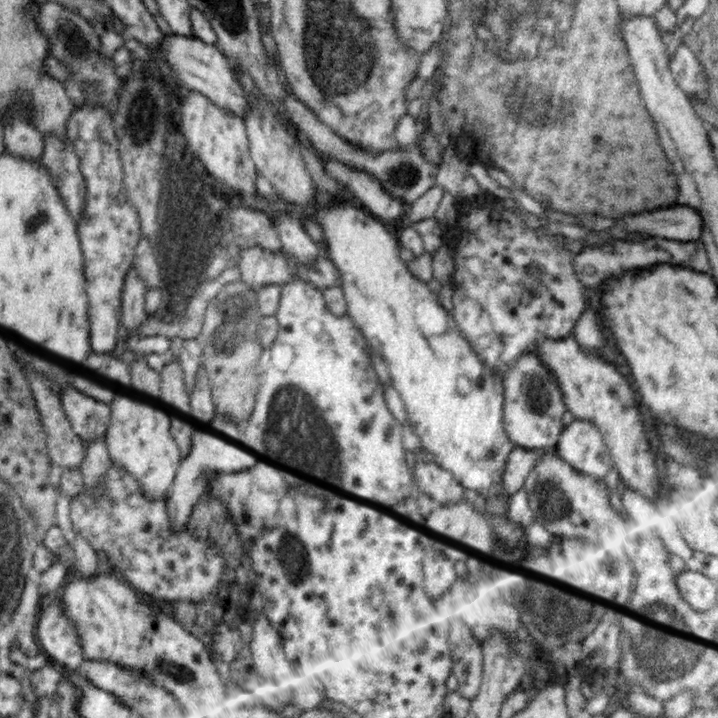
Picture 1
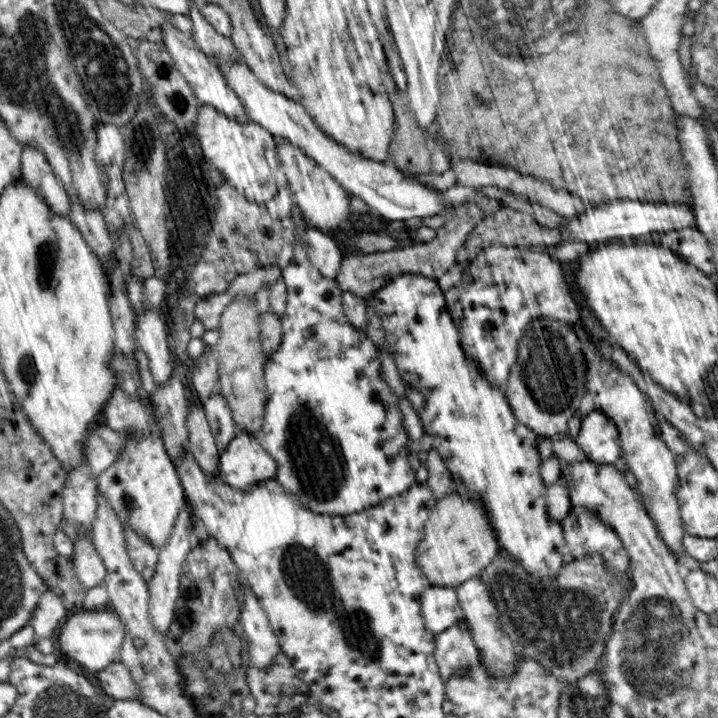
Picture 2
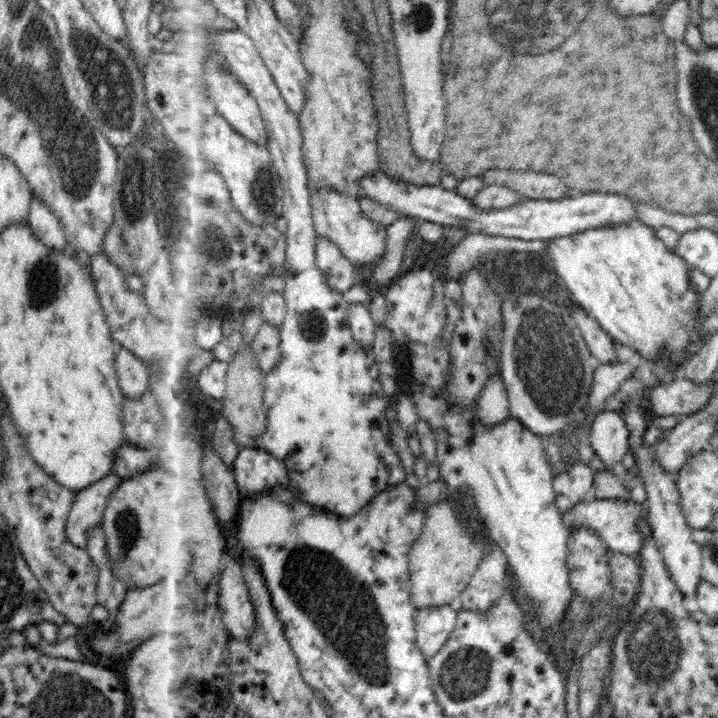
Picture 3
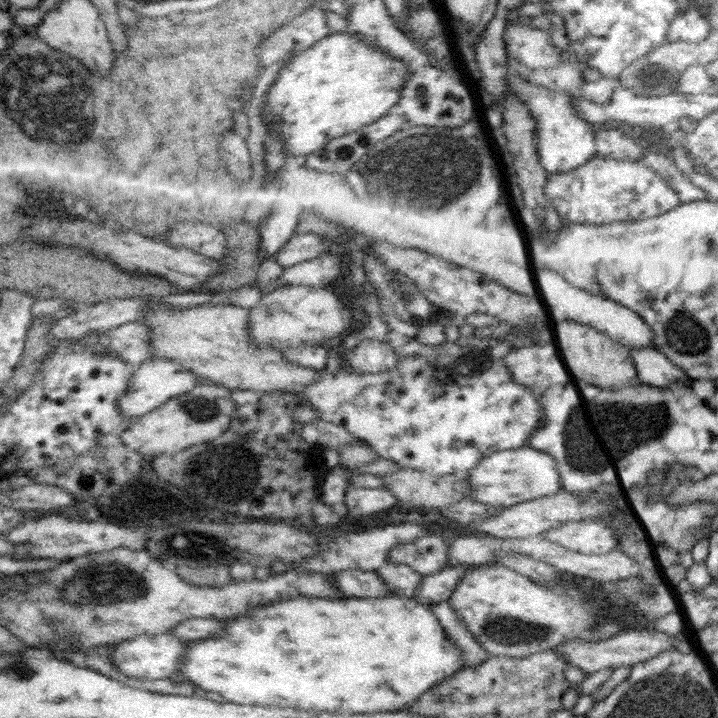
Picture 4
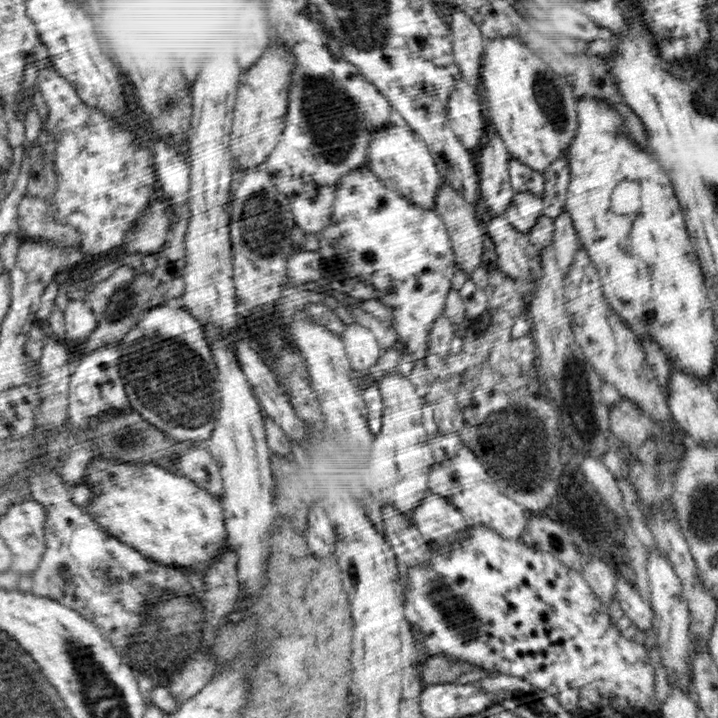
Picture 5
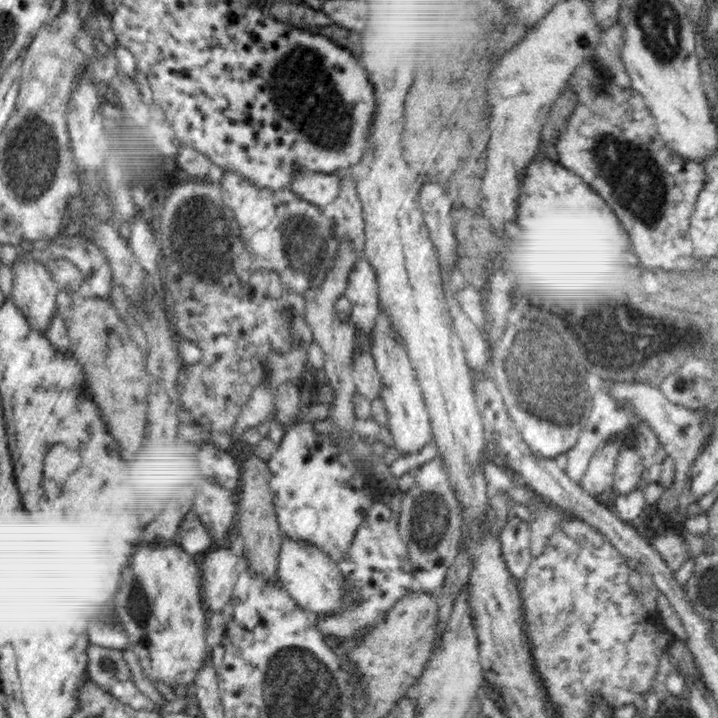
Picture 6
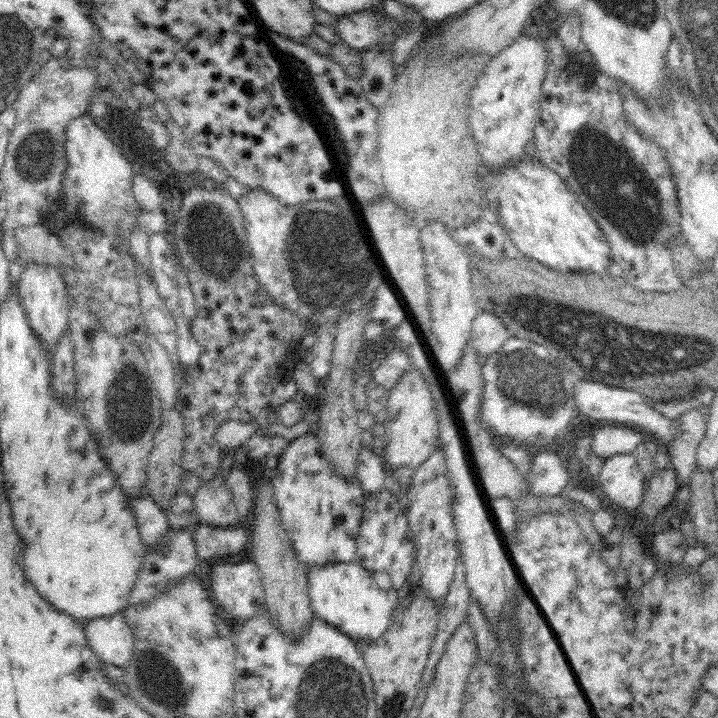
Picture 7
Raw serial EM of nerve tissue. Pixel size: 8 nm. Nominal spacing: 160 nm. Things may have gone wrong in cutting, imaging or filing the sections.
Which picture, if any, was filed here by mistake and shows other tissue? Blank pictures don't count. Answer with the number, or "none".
none

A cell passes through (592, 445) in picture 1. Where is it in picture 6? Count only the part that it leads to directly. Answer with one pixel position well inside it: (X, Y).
(630, 471)

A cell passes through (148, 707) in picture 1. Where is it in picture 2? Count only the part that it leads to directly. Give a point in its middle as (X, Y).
(116, 682)

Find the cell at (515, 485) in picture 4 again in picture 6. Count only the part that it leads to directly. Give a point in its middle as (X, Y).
(312, 579)

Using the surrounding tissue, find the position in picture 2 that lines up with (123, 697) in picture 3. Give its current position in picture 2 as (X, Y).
(122, 697)

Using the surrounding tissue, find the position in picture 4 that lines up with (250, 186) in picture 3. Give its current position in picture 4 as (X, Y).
(181, 421)

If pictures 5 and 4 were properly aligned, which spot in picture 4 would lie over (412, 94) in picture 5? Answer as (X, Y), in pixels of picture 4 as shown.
(603, 501)

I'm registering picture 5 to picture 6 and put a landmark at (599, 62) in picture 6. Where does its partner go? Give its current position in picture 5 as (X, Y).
(178, 696)

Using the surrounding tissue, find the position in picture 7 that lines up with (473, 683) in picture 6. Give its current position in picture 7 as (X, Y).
(474, 665)

